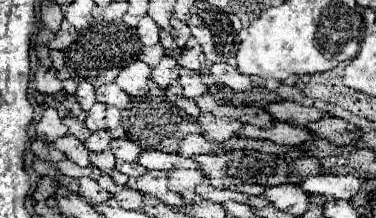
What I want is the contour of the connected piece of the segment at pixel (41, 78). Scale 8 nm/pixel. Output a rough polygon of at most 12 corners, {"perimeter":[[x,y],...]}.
{"perimeter":[[38,66],[34,80],[42,94],[56,94],[62,82],[56,68]]}

